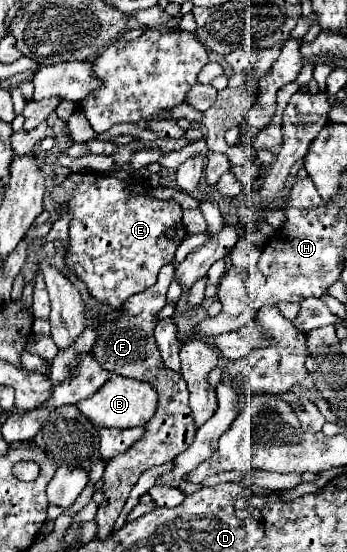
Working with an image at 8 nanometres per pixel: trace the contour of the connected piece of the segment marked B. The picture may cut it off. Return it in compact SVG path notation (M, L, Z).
M111 375L109 381L99 387L95 395L85 399L83 403L77 403L79 411L91 421L91 423L103 423L105 427L143 427L157 411L157 391L145 383L145 381L135 381L119 375Z

